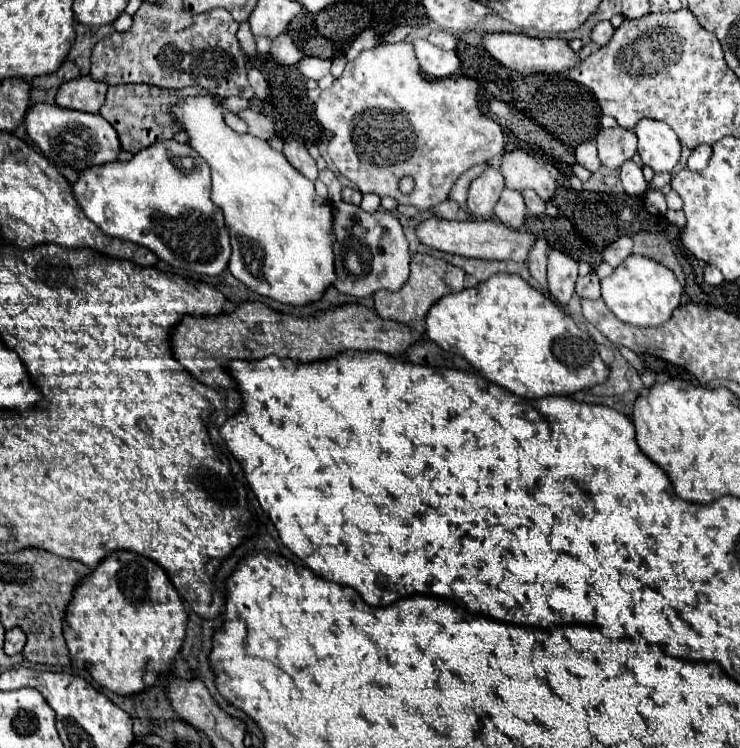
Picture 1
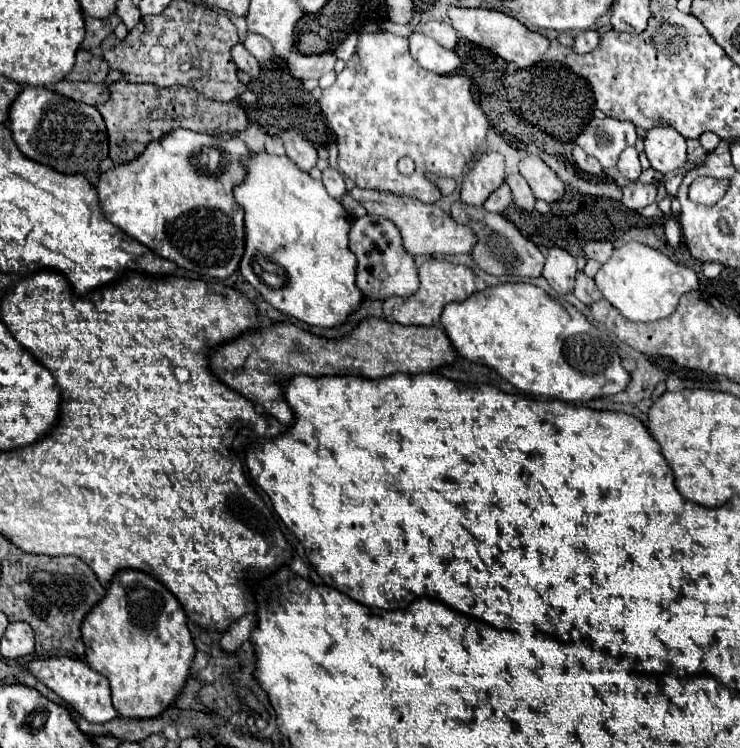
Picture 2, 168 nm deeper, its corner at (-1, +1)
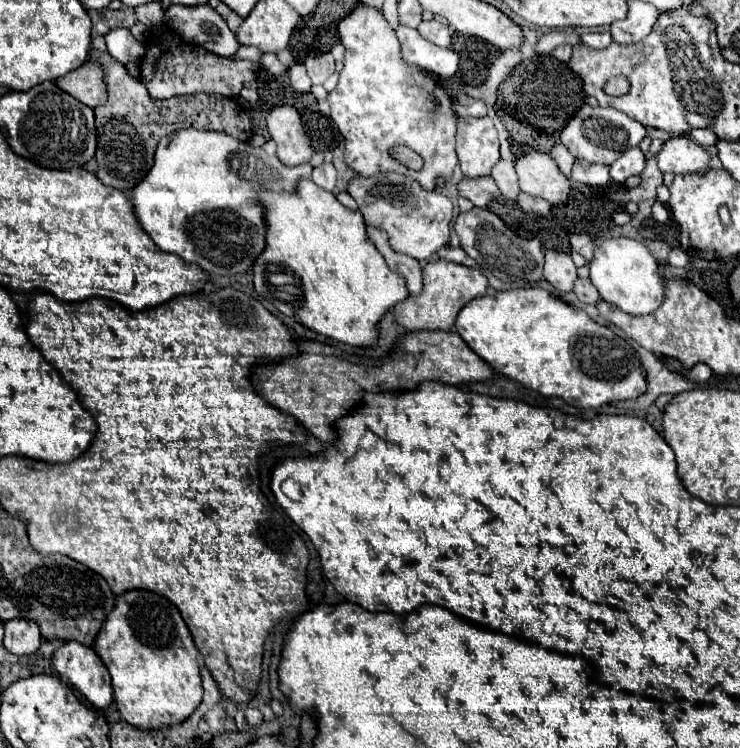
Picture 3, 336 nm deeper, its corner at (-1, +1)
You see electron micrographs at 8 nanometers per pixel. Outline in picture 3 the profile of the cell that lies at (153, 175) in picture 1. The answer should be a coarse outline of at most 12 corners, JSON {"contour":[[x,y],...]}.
{"contour":[[224,132],[160,140],[128,200],[162,252],[212,276],[264,250],[286,168]]}

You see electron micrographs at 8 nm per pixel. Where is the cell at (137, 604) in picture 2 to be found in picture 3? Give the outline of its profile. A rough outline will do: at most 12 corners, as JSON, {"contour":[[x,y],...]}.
{"contour":[[150,590],[94,640],[122,720],[158,730],[202,700],[198,648]]}

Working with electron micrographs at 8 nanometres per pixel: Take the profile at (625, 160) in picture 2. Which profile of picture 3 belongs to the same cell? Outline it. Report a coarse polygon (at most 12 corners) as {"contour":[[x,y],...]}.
{"contour":[[640,148],[624,152],[612,166],[614,182],[644,170],[644,154]]}

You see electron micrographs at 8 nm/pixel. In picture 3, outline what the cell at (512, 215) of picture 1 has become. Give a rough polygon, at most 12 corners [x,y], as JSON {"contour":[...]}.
{"contour":[[490,176],[458,184],[460,196],[474,206],[488,206],[500,198]]}

